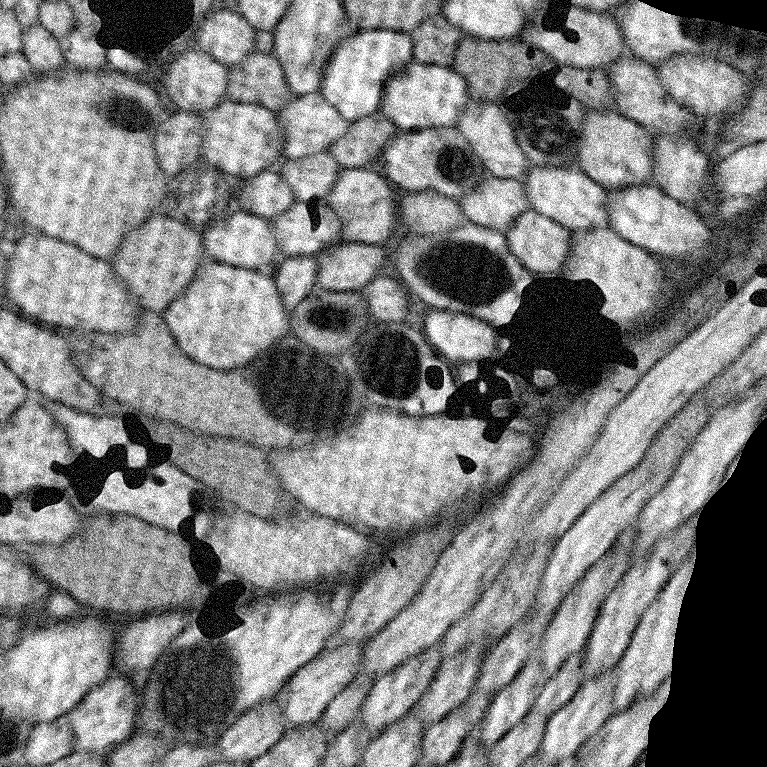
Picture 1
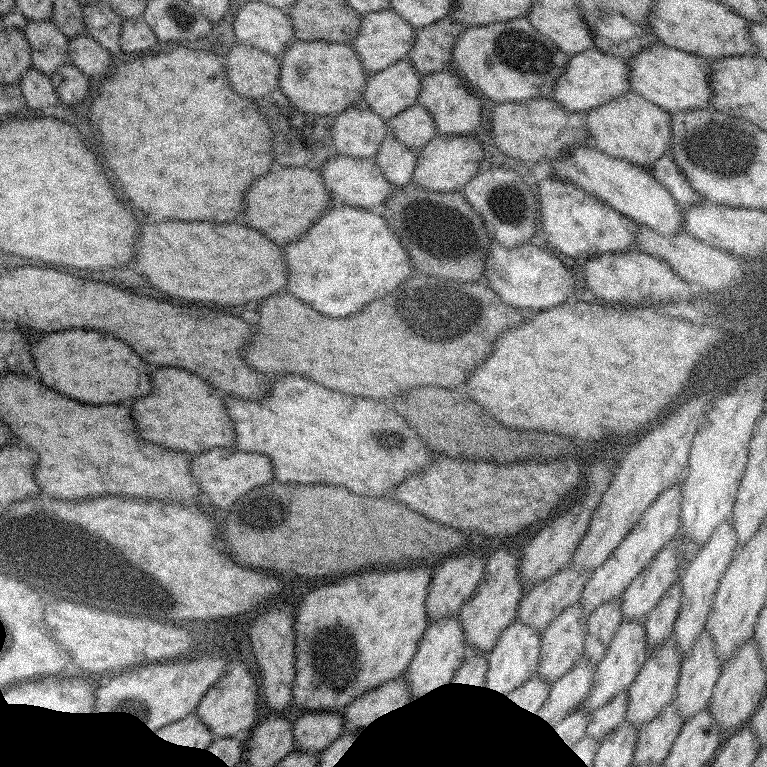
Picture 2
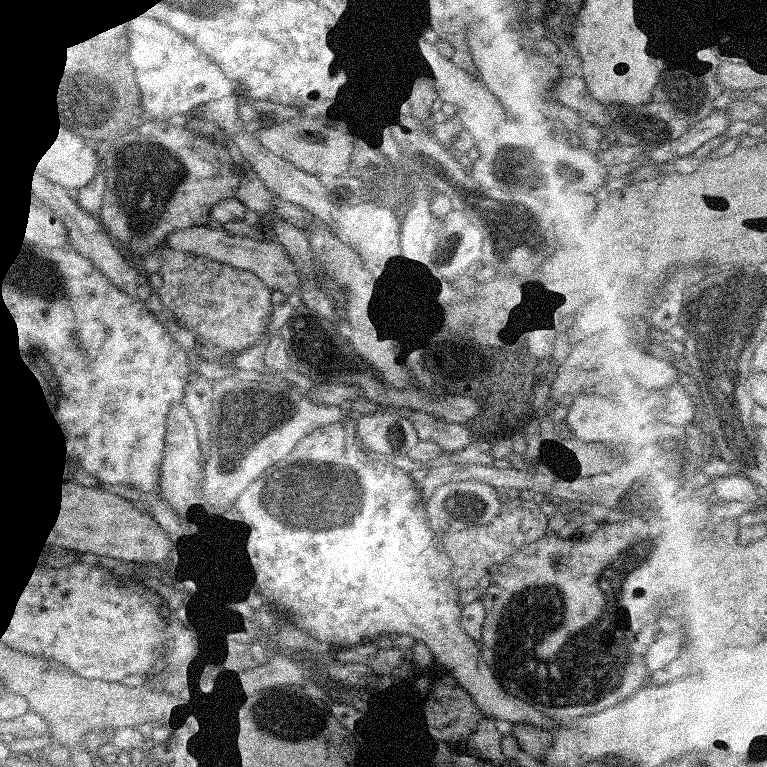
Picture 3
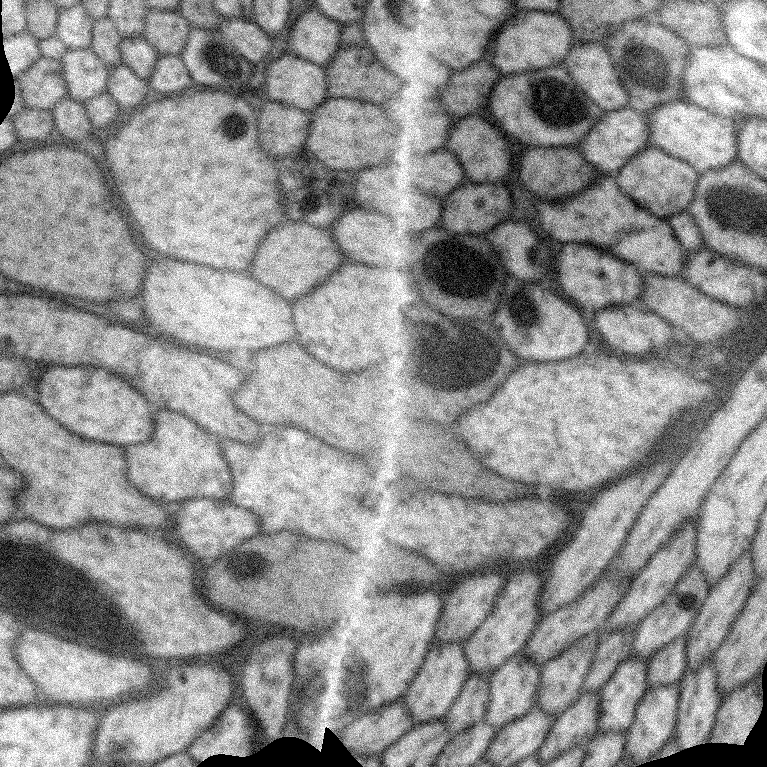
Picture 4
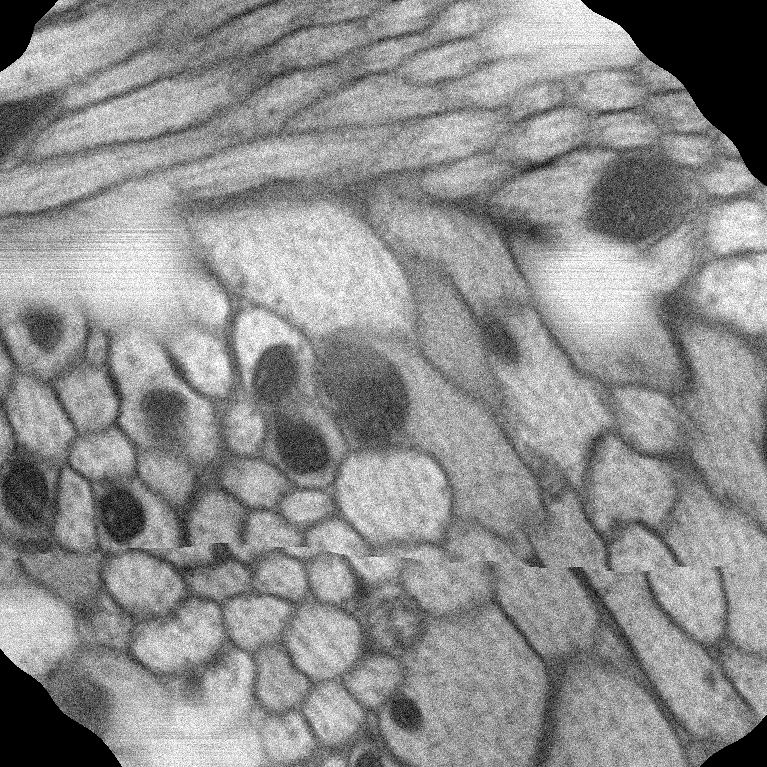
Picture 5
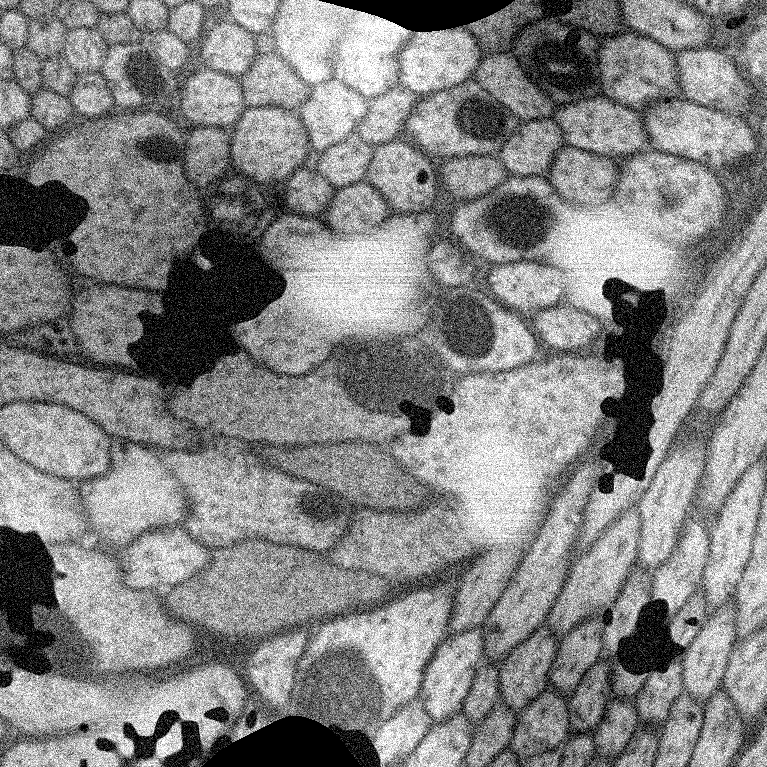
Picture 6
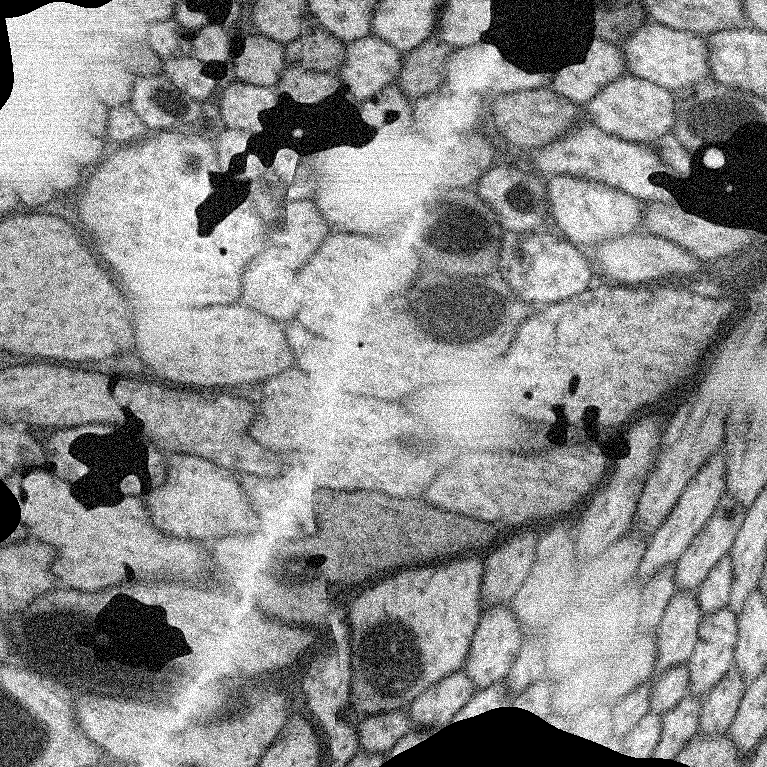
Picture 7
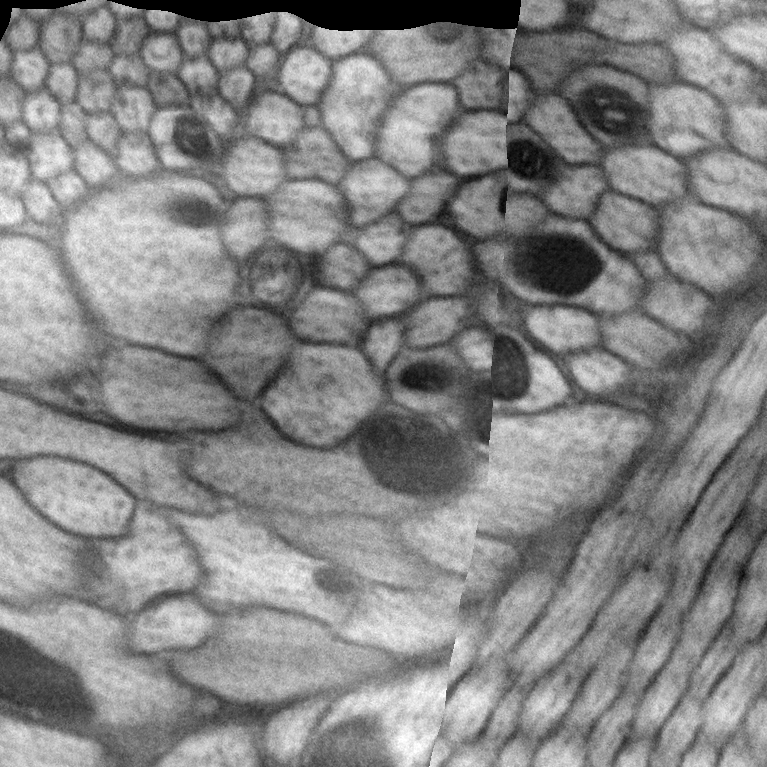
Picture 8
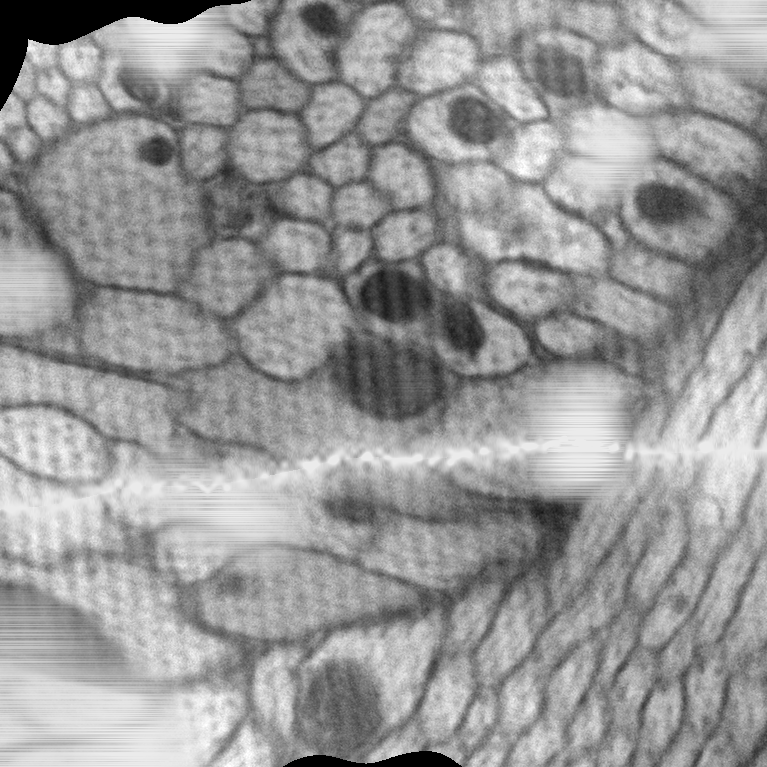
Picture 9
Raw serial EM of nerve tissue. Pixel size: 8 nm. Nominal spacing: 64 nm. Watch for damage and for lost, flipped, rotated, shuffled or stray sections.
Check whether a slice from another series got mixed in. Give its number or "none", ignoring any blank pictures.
3

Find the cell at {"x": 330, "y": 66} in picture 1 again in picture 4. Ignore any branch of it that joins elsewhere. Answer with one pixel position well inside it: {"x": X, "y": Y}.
{"x": 458, "y": 34}

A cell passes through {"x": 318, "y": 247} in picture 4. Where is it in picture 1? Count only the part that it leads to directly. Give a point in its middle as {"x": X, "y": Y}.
{"x": 157, "y": 259}

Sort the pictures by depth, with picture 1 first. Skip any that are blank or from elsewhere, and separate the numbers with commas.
1, 8, 6, 5, 9, 4, 7, 2

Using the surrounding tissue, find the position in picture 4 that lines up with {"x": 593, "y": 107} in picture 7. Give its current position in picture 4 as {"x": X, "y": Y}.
{"x": 621, "y": 177}

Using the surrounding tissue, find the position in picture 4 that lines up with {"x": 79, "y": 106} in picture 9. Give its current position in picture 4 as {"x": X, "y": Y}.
{"x": 158, "y": 74}

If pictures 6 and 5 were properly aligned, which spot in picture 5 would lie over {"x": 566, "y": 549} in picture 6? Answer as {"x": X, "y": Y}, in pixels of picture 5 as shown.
{"x": 361, "y": 149}

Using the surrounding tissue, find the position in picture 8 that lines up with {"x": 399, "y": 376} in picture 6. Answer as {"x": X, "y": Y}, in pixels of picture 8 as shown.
{"x": 426, "y": 458}

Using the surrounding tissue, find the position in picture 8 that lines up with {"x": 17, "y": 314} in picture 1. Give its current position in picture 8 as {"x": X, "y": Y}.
{"x": 113, "y": 426}

